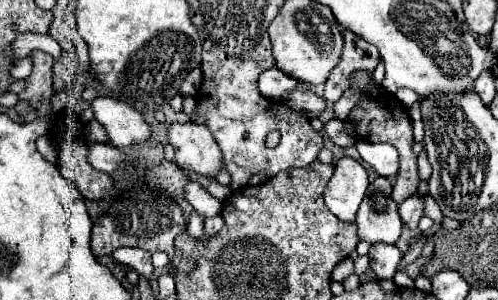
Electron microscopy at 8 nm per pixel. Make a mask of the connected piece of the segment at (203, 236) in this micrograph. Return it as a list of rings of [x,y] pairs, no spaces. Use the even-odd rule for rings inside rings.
[[[196,212],[190,214],[190,220],[188,220],[188,234],[190,234],[192,238],[198,238],[198,240],[210,240],[210,238],[212,238],[212,234],[210,234],[210,236],[206,234],[204,222],[198,218]]]

